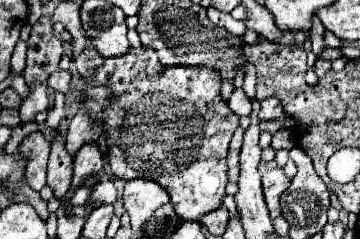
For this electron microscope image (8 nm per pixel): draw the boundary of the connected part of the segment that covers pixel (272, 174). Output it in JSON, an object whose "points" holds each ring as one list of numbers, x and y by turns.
{"points":[[274,165,274,167,262,167,262,185,264,185,264,197,270,209,270,217,276,219,280,217,280,195,290,187,290,177,286,177,284,169]]}

